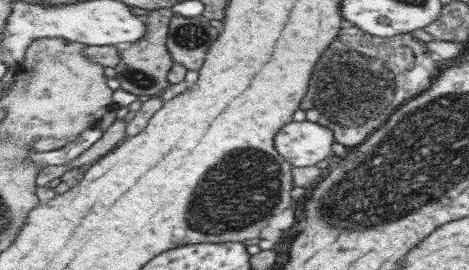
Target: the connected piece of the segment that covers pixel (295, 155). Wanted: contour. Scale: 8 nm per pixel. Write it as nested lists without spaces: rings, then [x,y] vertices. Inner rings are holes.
[[[291,121],[274,138],[279,153],[293,167],[311,167],[329,159],[335,145],[335,133],[326,126],[312,122]]]

